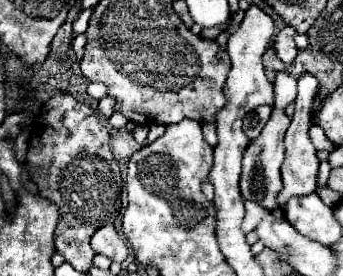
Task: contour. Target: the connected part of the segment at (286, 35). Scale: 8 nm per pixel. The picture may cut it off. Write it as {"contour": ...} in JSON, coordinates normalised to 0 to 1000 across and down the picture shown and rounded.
{"contour":[[[828,98],[828,105],[799,134],[793,170],[799,170],[799,185],[805,185],[805,207],[810,207],[816,221],[828,221],[828,228],[851,228],[857,207],[863,207],[863,192],[869,192],[863,156],[857,156],[857,127],[863,127],[857,98]]]}

